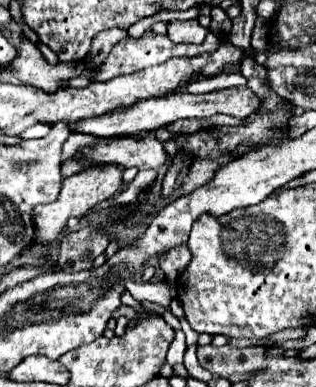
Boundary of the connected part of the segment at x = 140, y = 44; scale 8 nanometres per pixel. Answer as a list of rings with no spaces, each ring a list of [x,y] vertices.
[[[146,30],[140,38],[122,38],[114,48],[112,52],[108,54],[108,58],[98,66],[98,70],[94,72],[94,76],[90,78],[90,82],[106,82],[110,78],[116,78],[116,76],[122,76],[122,74],[132,74],[132,72],[138,72],[138,70],[144,70],[148,66],[156,66],[156,64],[162,64],[166,62],[168,58],[174,58],[174,56],[194,56],[194,54],[210,54],[214,48],[218,48],[224,40],[220,40],[218,34],[214,32],[208,32],[204,42],[202,44],[176,44],[176,42],[170,42],[170,38],[164,34],[156,34],[150,30]]]

